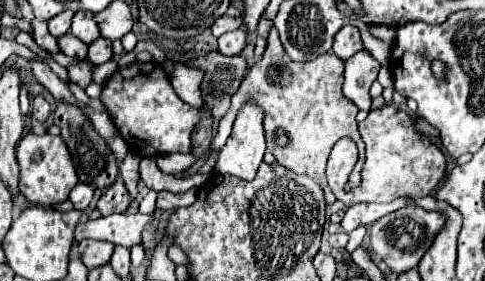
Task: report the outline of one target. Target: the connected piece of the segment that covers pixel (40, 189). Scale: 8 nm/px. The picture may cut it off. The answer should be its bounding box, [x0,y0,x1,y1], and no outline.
[16,133,78,207]

